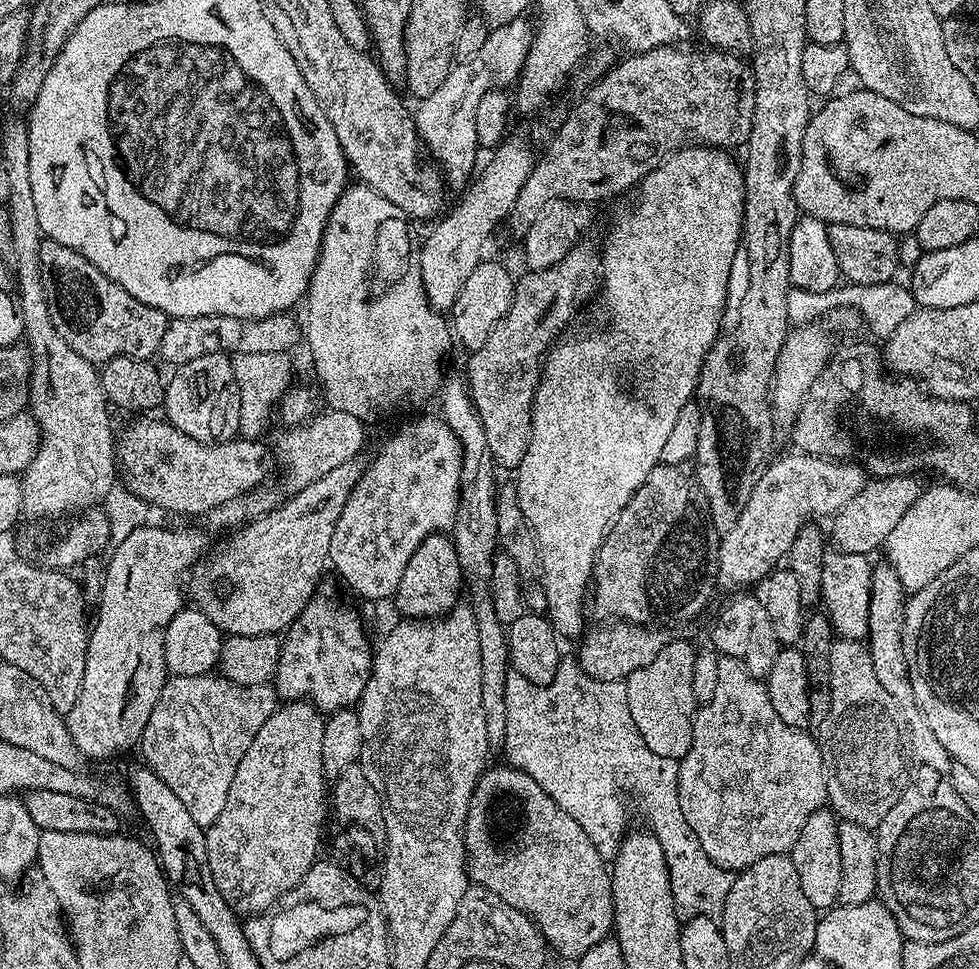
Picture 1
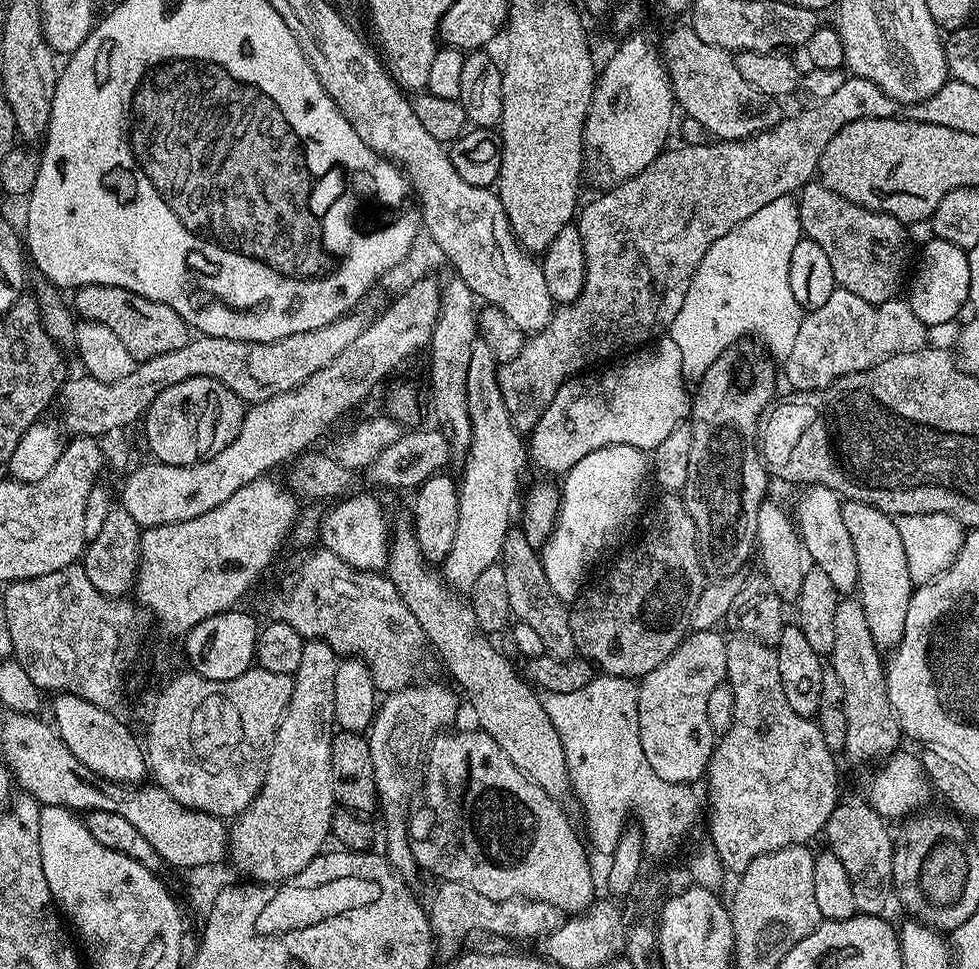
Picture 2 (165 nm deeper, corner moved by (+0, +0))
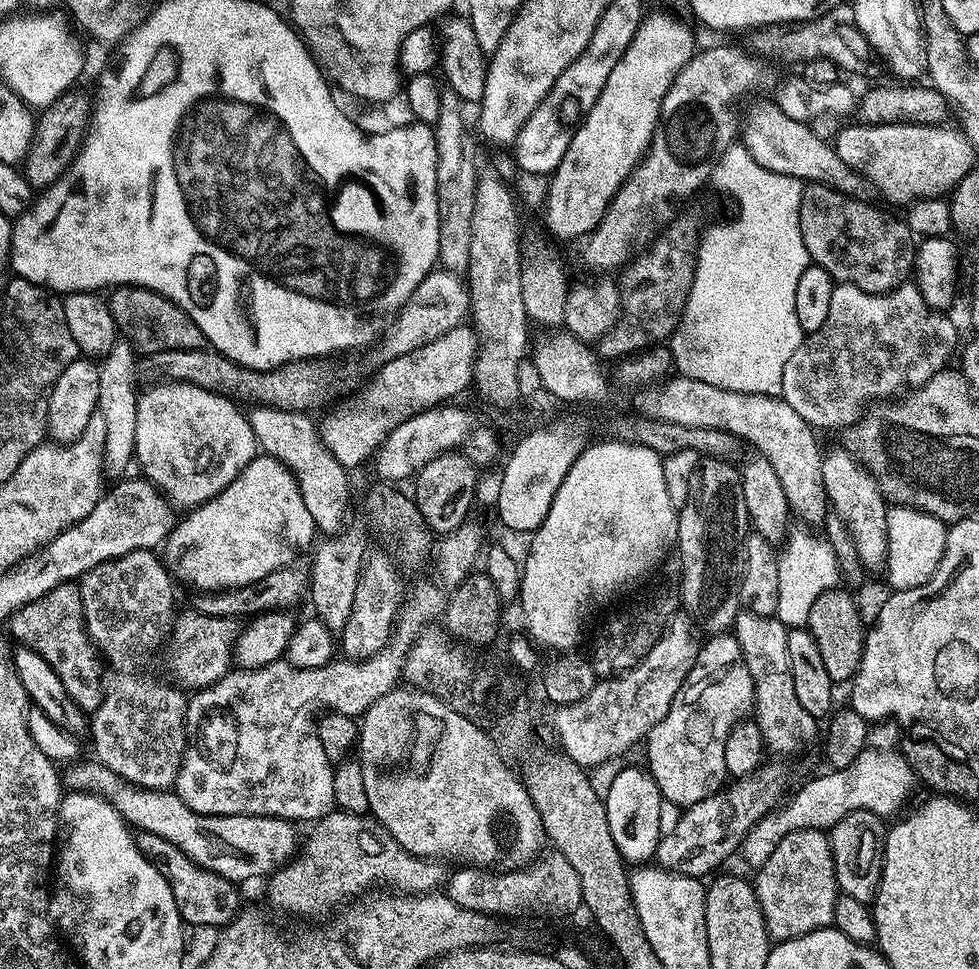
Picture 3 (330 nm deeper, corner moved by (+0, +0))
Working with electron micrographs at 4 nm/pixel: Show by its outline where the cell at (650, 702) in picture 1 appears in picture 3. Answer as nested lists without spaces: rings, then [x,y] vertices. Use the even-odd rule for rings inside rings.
[[[712,634],[700,645],[700,653],[696,656],[696,665],[684,679],[684,684],[678,690],[666,718],[658,722],[648,731],[647,771],[651,772],[658,786],[661,797],[672,804],[677,804],[680,810],[691,807],[704,798],[709,798],[725,787],[729,779],[724,757],[724,737],[737,721],[745,719],[754,708],[754,686],[750,678],[750,670],[746,670],[742,650],[738,646],[735,635]]]

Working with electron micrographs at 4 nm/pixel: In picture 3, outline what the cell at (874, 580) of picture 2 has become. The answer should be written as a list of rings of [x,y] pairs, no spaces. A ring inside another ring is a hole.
[[[837,450],[824,456],[822,482],[826,486],[831,511],[846,522],[850,538],[854,538],[854,550],[858,550],[858,558],[864,563],[865,569],[883,569],[888,562],[889,505],[872,475],[849,452]]]

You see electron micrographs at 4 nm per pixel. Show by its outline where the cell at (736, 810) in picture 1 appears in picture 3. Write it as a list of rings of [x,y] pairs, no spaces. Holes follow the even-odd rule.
[[[739,611],[736,613],[734,635],[742,650],[742,658],[746,670],[750,670],[750,678],[754,686],[754,719],[764,739],[764,747],[769,753],[777,752],[780,756],[792,756],[800,752],[812,739],[817,739],[817,717],[806,714],[806,710],[798,703],[798,694],[794,691],[794,677],[790,674],[790,650],[786,650],[788,628],[775,616],[763,616],[753,612]]]

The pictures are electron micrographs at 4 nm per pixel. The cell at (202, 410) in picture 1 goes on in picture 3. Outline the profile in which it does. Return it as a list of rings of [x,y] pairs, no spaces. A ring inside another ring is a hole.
[[[160,382],[149,388],[152,388],[149,392],[139,393],[137,402],[135,463],[140,463],[140,468],[144,471],[141,473],[175,505],[195,506],[213,500],[258,455],[256,435],[245,409],[227,396],[219,396],[217,392],[193,384]]]

